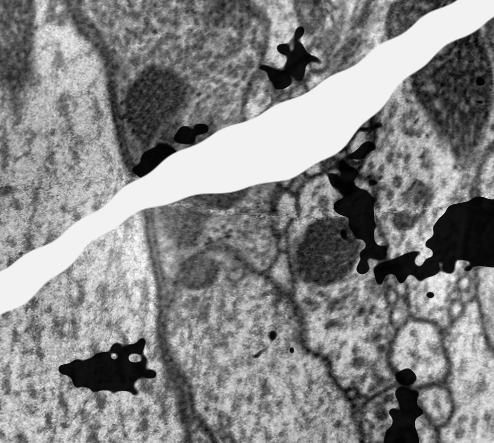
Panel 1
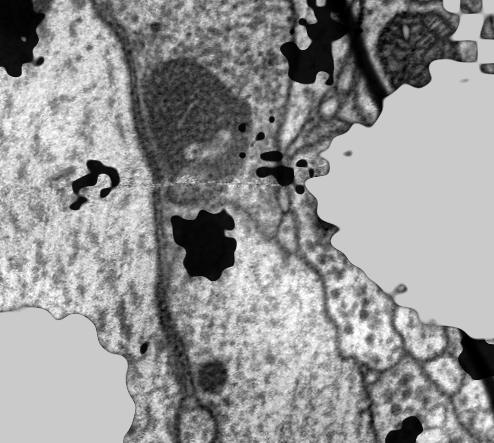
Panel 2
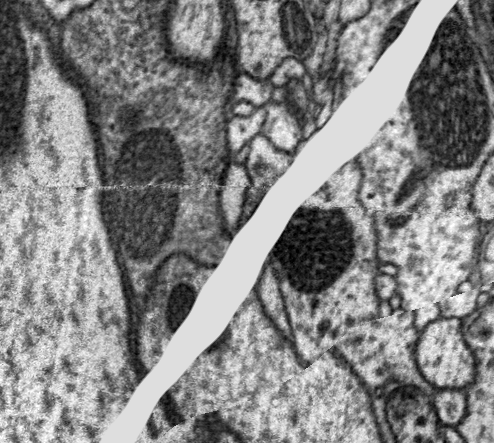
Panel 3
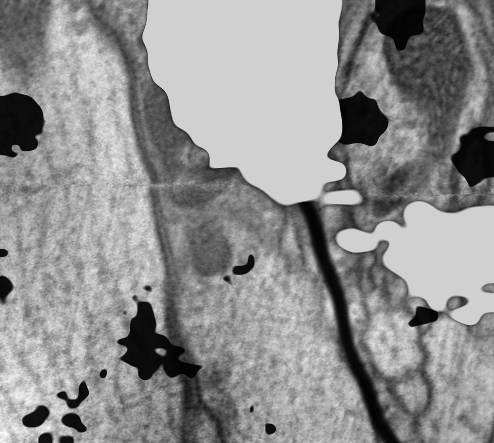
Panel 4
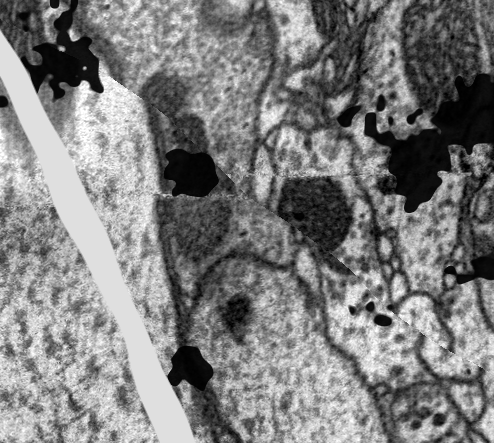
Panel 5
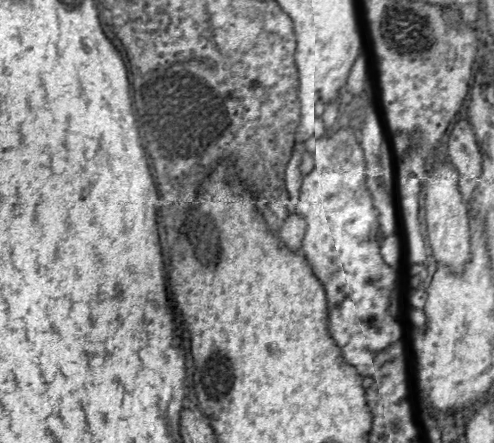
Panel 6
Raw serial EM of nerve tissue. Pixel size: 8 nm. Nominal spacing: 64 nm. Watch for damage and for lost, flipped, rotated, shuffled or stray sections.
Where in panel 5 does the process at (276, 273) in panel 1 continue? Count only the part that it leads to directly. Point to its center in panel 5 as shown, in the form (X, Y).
(306, 267)

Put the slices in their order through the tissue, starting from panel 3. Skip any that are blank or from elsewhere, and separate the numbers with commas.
3, 5, 1, 4, 2, 6

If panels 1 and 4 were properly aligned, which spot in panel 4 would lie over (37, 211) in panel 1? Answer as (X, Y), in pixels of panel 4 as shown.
(51, 214)

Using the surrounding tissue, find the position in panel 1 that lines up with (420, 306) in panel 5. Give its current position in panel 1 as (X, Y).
(424, 335)

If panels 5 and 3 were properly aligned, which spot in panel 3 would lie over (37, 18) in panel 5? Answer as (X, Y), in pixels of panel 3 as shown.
(19, 34)

